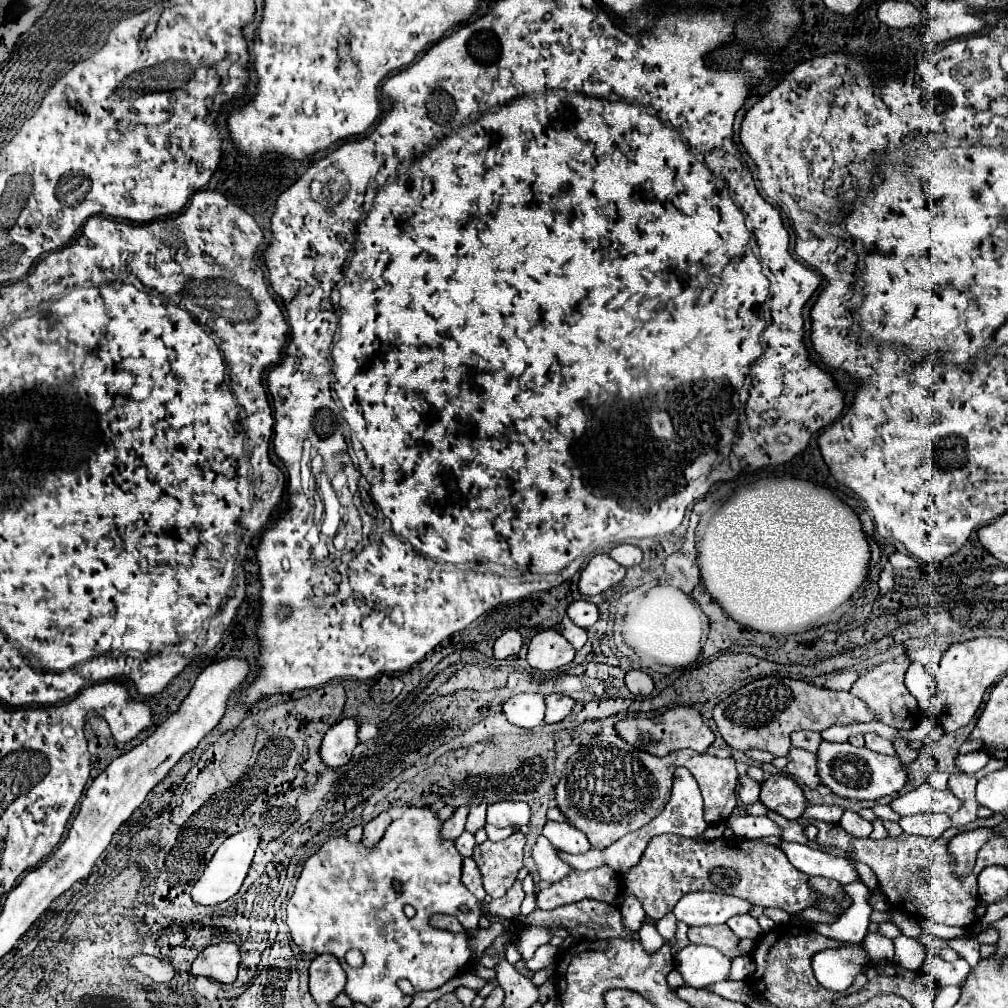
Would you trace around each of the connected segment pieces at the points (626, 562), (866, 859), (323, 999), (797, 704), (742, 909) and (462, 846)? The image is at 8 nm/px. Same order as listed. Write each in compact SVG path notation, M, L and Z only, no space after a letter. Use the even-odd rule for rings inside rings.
M619 545L619 547L611 549L609 555L623 567L633 567L633 565L641 563L641 559L643 559L643 551L637 545Z
M813 821L813 825L819 825L819 835L817 835L819 845L843 849L849 859L861 861L873 869L873 873L879 877L881 889L891 905L903 905L903 909L909 911L911 915L933 919L943 925L955 925L955 927L969 929L977 921L977 913L975 913L975 907L979 905L977 875L969 873L969 875L957 877L953 871L955 861L949 853L949 841L965 829L951 827L937 839L925 839L925 837L913 837L913 835L901 833L897 837L873 841L873 839L855 839L855 837L847 835L839 825L833 825L833 823ZM921 867L927 867L931 871L931 881L919 881L915 877L917 869L921 869Z
M317 955L311 961L309 975L309 991L317 1003L333 1003L345 987L345 971L333 955Z
M763 677L757 679L739 691L731 693L727 699L719 701L713 709L713 719L721 737L733 749L765 749L777 757L789 753L791 739L789 735L799 729L823 731L831 725L853 725L853 723L871 723L877 721L873 711L855 695L847 691L831 691L809 685L797 679L777 679Z
M689 893L681 897L673 913L679 921L691 925L719 925L733 915L751 913L753 905L747 899L721 893Z
M463 831L463 835L455 839L455 847L457 847L457 851L459 851L463 857L471 857L471 855L473 855L473 847L475 847L475 837L473 837L473 833Z

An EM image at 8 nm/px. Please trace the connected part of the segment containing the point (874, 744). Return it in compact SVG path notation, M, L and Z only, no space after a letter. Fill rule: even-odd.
M865 735L865 747L877 753L885 753L885 755L895 755L895 749L891 745L891 741L877 737L877 735Z

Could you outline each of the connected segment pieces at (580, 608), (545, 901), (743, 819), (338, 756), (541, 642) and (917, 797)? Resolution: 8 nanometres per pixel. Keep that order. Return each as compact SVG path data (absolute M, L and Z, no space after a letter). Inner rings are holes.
M581 599L581 601L573 601L573 603L569 605L567 615L571 617L573 623L581 625L583 629L589 629L589 627L599 619L599 609L597 609L595 603Z
M601 865L597 869L579 871L571 869L569 875L553 885L549 889L543 889L537 893L537 907L539 909L553 909L561 907L573 901L581 899L597 899L615 903L621 895L621 877L615 869L609 865Z
M731 815L727 819L727 827L739 839L759 839L759 837L767 837L767 835L775 835L775 837L783 835L783 829L767 817L751 817L751 815L735 817L735 815Z
M343 719L335 723L323 737L323 745L321 745L323 761L333 767L345 765L359 743L357 733L359 733L359 725L355 719Z
M545 629L537 633L529 643L527 661L531 667L541 671L559 669L571 663L575 657L575 649L557 629Z
M923 783L915 791L893 799L891 809L895 813L899 813L901 817L927 813L927 811L953 815L959 809L959 801L957 801L957 797L953 797L953 793L949 793L949 789L939 791L931 783Z

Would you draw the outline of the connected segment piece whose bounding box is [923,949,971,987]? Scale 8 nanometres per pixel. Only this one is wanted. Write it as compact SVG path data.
M931 951L927 953L927 959L925 959L925 965L923 969L927 973L931 973L937 981L939 987L947 987L947 985L963 985L971 967L965 959L957 959L953 963L947 963L939 957L937 951Z

